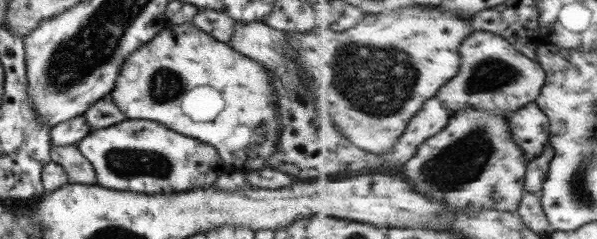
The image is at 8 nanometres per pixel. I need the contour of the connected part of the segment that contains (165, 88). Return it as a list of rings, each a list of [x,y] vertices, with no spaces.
[[[184,22],[181,24],[168,25],[160,30],[150,41],[143,43],[140,47],[137,47],[130,55],[126,56],[124,63],[120,71],[118,71],[118,77],[114,83],[114,89],[107,97],[112,97],[112,102],[126,117],[130,119],[150,119],[150,122],[162,123],[164,127],[169,128],[180,135],[184,135],[188,138],[197,140],[198,142],[206,143],[208,146],[213,147],[220,159],[224,161],[227,166],[234,166],[241,171],[256,171],[267,167],[265,159],[270,157],[276,150],[278,140],[280,139],[280,124],[278,124],[276,109],[274,109],[274,101],[276,101],[276,95],[270,87],[270,79],[266,77],[266,73],[262,71],[262,67],[242,55],[238,55],[236,50],[230,47],[224,42],[219,42],[211,35],[208,35],[205,31],[200,31],[197,27],[194,27],[190,22]]]

